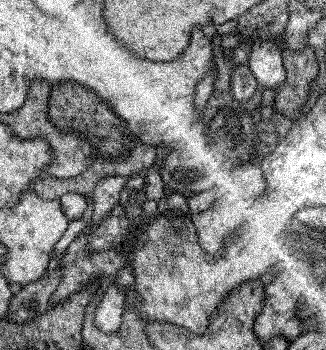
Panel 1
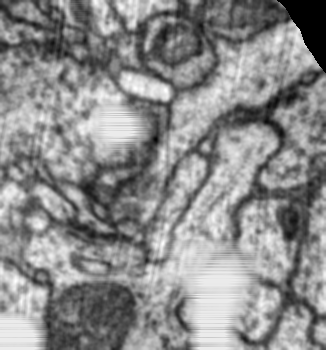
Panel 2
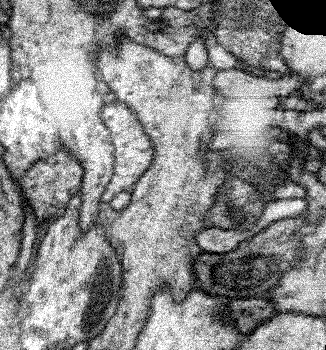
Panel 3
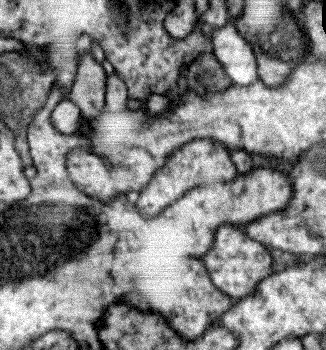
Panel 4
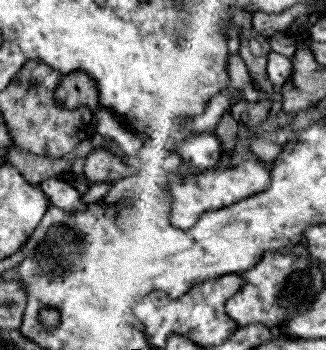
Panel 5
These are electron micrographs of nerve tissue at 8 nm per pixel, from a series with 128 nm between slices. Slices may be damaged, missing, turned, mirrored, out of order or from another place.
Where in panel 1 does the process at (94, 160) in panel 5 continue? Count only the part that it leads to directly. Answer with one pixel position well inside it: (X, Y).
(106, 196)

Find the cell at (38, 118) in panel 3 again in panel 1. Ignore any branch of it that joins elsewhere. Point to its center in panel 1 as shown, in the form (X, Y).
(229, 340)

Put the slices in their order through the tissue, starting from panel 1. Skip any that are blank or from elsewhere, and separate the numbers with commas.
1, 5, 2, 4, 3

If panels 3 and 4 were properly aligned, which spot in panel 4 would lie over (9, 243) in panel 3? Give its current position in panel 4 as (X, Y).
(289, 285)

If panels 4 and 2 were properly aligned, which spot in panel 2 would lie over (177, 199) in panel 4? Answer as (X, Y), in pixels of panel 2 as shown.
(173, 229)

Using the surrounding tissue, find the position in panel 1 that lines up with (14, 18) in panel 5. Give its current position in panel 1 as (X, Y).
(2, 33)

